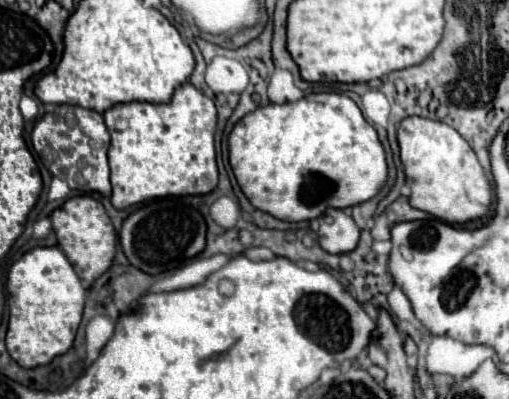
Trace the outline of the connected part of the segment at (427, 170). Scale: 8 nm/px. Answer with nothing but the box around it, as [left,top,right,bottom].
[396,116,492,224]

